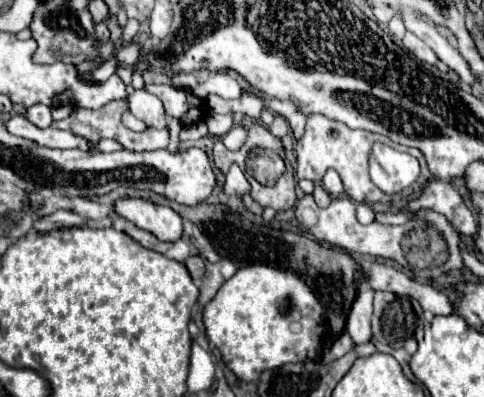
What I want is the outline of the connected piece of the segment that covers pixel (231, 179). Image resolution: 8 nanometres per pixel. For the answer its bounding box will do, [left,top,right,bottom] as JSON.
[224,164,250,196]

